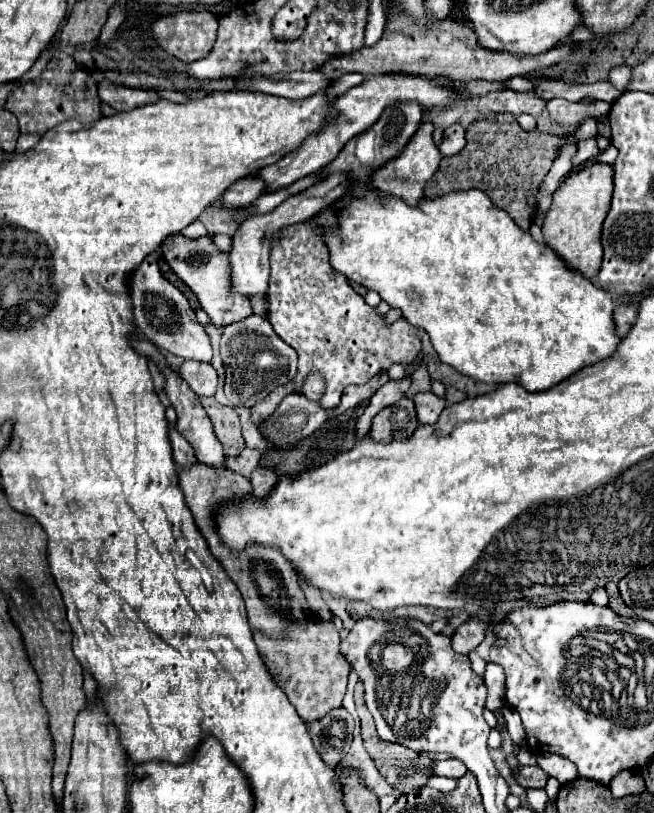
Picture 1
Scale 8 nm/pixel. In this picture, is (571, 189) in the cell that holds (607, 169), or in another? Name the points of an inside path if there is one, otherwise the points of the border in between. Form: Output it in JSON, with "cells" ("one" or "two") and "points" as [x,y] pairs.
{"cells":"one","points":[[587,187]]}

